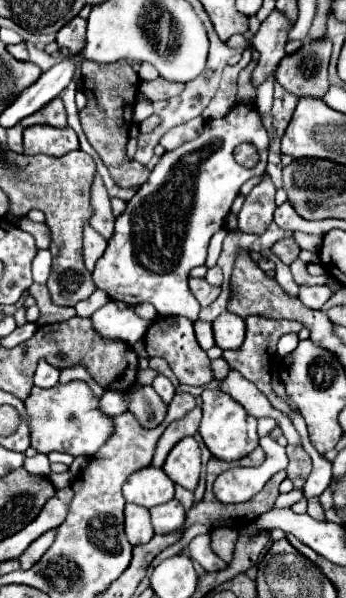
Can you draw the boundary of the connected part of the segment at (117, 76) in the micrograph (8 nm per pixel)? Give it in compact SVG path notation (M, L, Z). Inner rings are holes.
M85 61L81 63L81 75L83 75L83 87L85 95L89 99L87 107L79 111L83 131L93 145L93 149L99 153L103 163L107 165L113 181L119 187L141 187L149 179L149 171L145 165L137 161L127 161L125 157L125 145L127 145L127 131L131 127L131 117L133 117L133 107L135 107L135 97L139 89L139 77L131 69L127 61L117 61L109 65L99 65Z

